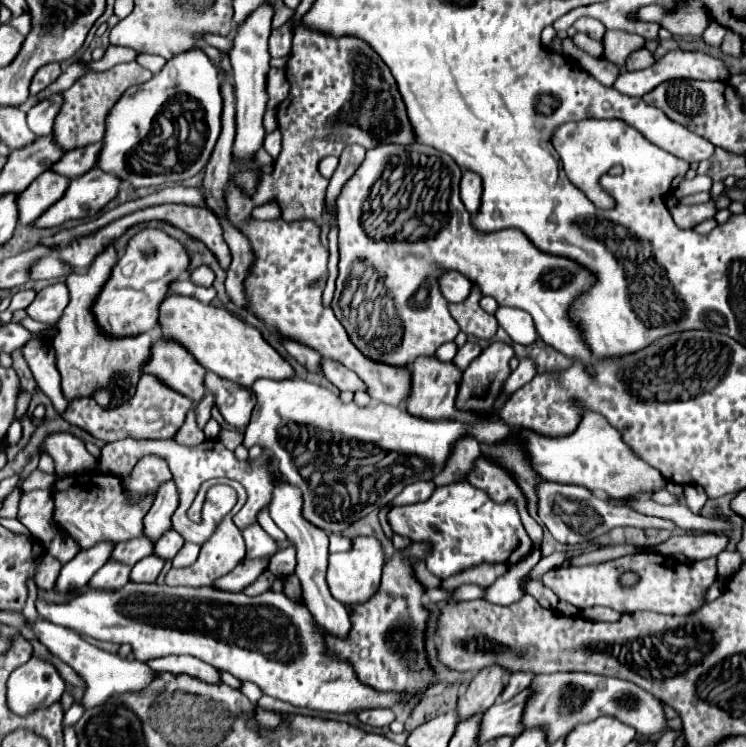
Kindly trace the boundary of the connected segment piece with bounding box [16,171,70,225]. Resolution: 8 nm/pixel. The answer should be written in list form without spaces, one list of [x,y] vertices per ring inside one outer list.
[[[44,171],[40,177],[36,177],[22,193],[16,195],[16,207],[18,207],[18,225],[30,225],[42,215],[52,203],[56,203],[70,179],[56,175],[52,171]]]

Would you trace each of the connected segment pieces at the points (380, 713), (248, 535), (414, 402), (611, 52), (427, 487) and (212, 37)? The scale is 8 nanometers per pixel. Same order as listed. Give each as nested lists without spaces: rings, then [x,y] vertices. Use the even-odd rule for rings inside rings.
[[[366,709],[366,711],[360,711],[358,713],[358,719],[366,725],[372,725],[372,727],[388,727],[396,715],[390,711],[390,709]],[[368,721],[374,721],[374,723],[368,723]]]
[[[252,523],[246,529],[242,529],[242,535],[246,541],[246,557],[248,559],[272,557],[278,551],[276,541],[258,523]]]
[[[418,357],[410,367],[410,395],[406,397],[406,411],[410,415],[420,415],[422,419],[457,419],[466,424],[481,421],[484,416],[456,409],[456,393],[462,381],[462,371],[454,363],[442,363],[436,357]]]
[[[606,31],[604,39],[604,59],[612,59],[618,67],[624,67],[628,55],[644,47],[644,39],[640,35],[630,35],[624,31]]]
[[[420,481],[420,483],[412,483],[408,487],[404,487],[404,491],[400,495],[396,495],[388,505],[390,507],[402,507],[402,505],[412,505],[412,503],[420,503],[426,501],[432,491],[434,491],[434,483],[432,481]]]
[[[206,33],[201,36],[206,44],[214,46],[222,52],[228,52],[232,47],[232,39],[228,36],[220,36],[216,34]]]

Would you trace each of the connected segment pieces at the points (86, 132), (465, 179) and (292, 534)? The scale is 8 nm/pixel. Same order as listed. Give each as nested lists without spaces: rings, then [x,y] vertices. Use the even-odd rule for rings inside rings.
[[[132,61],[132,63],[120,63],[120,65],[116,65],[116,67],[112,67],[112,69],[104,71],[104,73],[88,71],[88,75],[82,75],[80,79],[76,79],[76,83],[62,93],[62,109],[58,111],[58,115],[54,119],[52,137],[54,137],[56,145],[66,153],[66,151],[72,151],[76,147],[86,147],[86,145],[98,143],[102,139],[102,135],[104,135],[104,119],[106,119],[108,109],[116,103],[116,99],[130,85],[146,83],[150,77],[152,77],[152,73],[148,73],[136,61]]]
[[[462,171],[460,181],[460,197],[466,209],[474,215],[480,207],[480,195],[482,195],[482,179],[474,171]]]
[[[284,477],[274,479],[274,493],[272,493],[272,503],[270,503],[270,517],[274,523],[286,533],[286,537],[296,545],[298,551],[298,565],[296,565],[296,575],[302,583],[302,597],[304,605],[312,613],[316,625],[332,637],[346,639],[348,631],[352,629],[350,623],[350,613],[348,609],[336,601],[326,585],[326,567],[328,567],[328,535],[326,531],[320,531],[320,527],[312,527],[302,515],[302,491],[300,487],[294,487],[292,483],[286,483]]]

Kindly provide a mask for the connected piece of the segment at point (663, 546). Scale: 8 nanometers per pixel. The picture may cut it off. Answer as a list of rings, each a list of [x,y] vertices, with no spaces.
[[[708,531],[708,533],[686,533],[686,535],[676,535],[676,537],[670,537],[668,541],[660,543],[654,547],[654,551],[658,551],[660,555],[684,555],[692,561],[698,561],[698,559],[708,559],[708,557],[716,557],[718,553],[722,553],[726,547],[728,547],[730,539],[728,535],[724,533],[714,533],[714,531]]]

